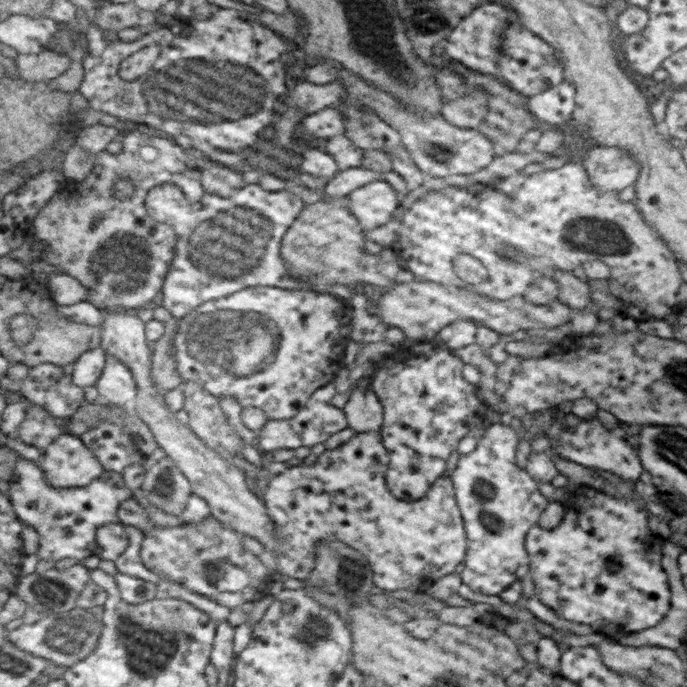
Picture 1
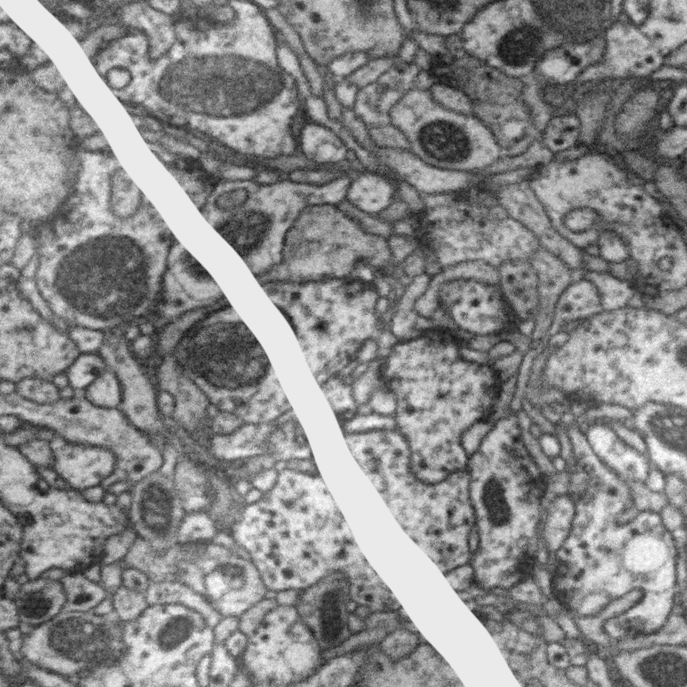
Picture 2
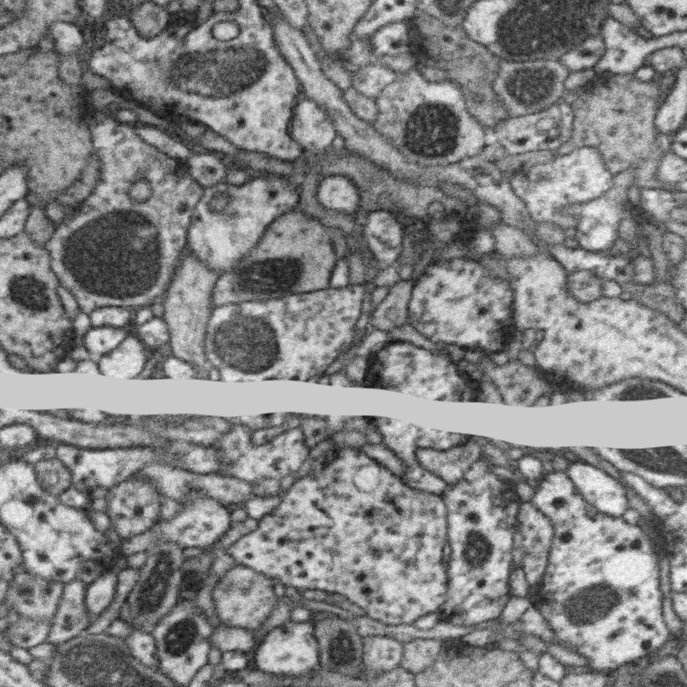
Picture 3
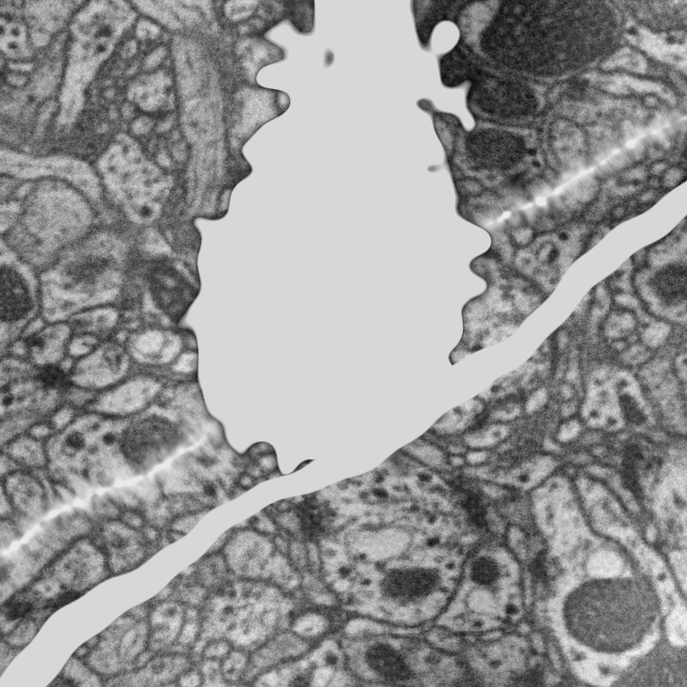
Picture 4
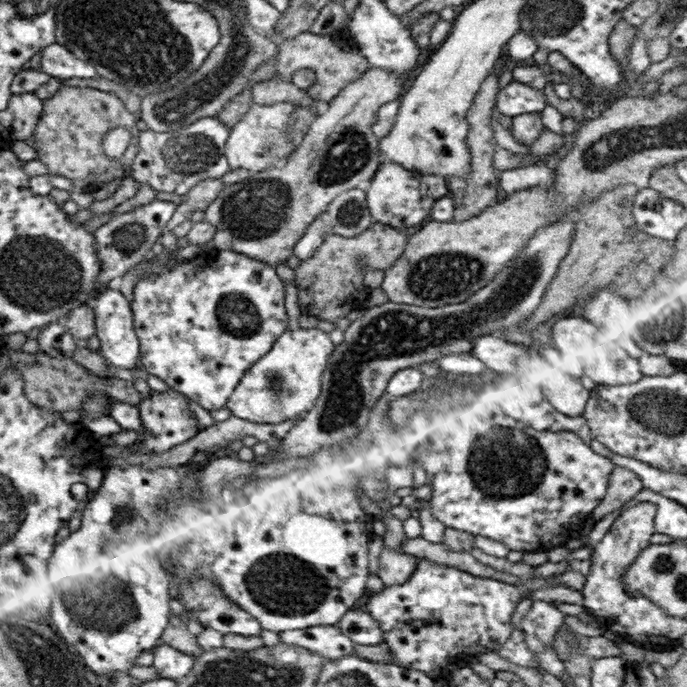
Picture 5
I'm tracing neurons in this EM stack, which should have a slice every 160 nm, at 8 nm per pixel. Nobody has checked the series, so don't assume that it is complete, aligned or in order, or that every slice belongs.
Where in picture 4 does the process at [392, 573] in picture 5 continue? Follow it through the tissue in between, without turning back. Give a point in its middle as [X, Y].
[251, 556]

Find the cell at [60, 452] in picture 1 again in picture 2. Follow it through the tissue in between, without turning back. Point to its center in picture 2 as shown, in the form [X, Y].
[82, 467]

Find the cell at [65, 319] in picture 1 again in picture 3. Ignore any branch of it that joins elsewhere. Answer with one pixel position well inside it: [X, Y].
[18, 299]

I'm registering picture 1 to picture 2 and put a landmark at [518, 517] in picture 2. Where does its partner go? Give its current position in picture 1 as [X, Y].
[501, 529]

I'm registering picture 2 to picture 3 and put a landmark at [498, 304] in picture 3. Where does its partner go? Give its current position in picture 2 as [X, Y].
[516, 306]

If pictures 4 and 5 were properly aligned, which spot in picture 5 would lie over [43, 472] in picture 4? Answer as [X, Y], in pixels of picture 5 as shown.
[613, 494]

